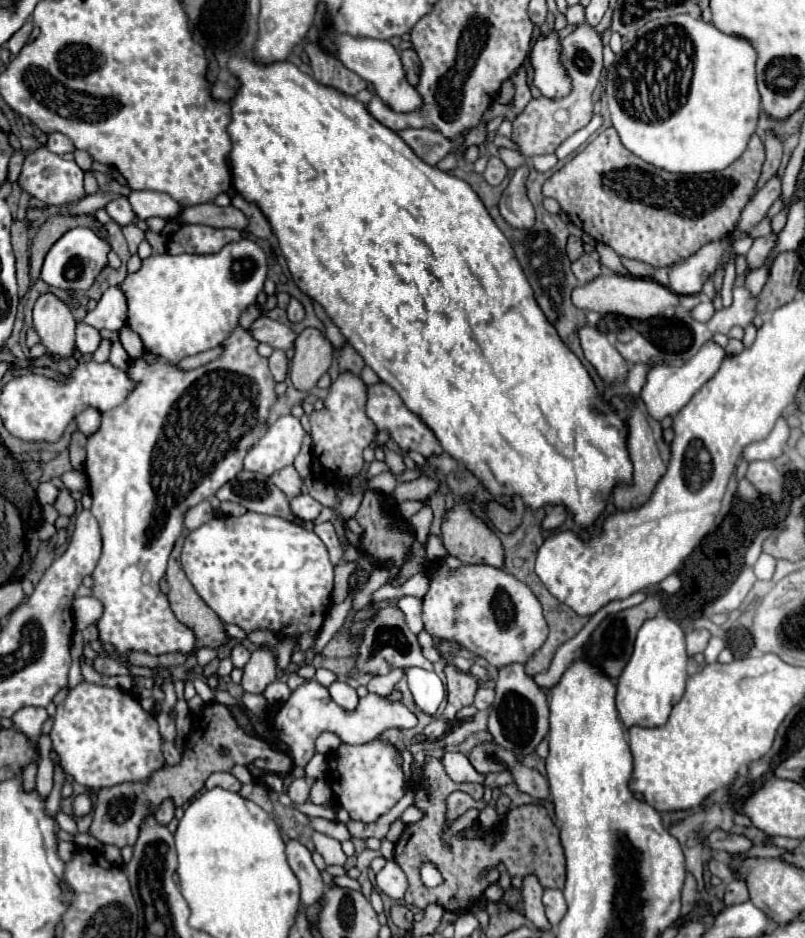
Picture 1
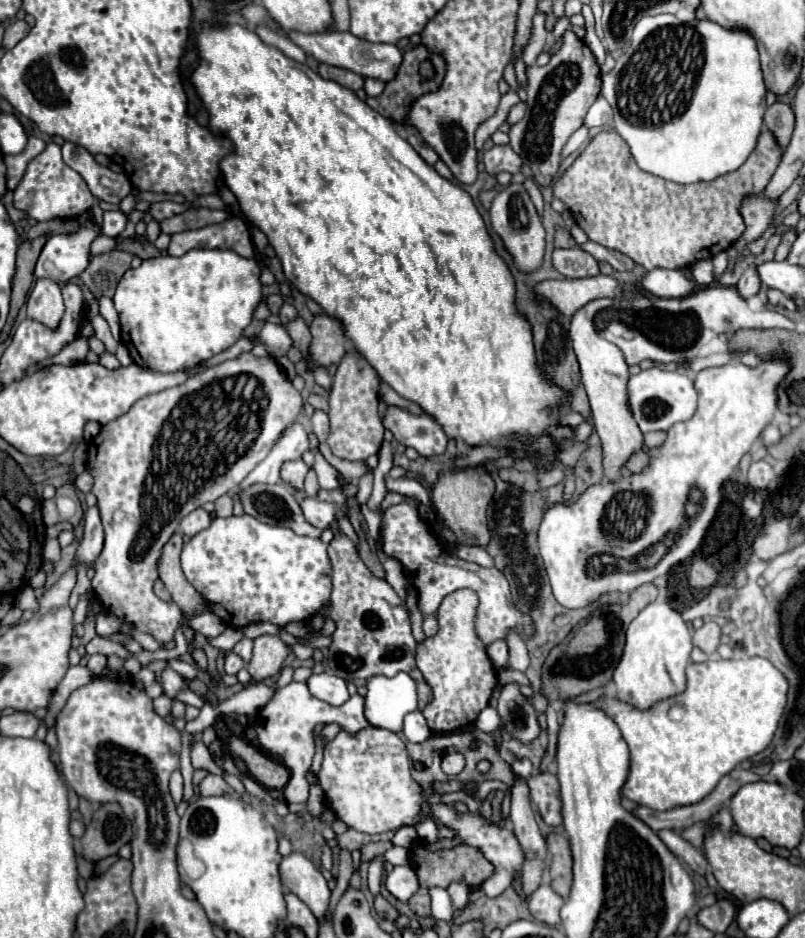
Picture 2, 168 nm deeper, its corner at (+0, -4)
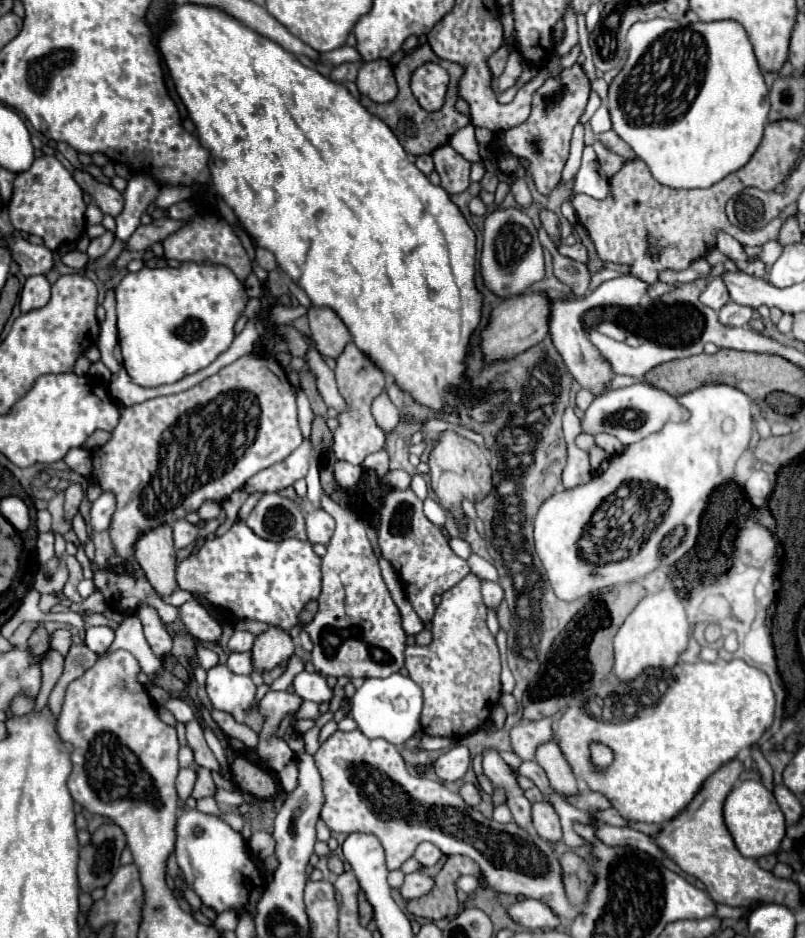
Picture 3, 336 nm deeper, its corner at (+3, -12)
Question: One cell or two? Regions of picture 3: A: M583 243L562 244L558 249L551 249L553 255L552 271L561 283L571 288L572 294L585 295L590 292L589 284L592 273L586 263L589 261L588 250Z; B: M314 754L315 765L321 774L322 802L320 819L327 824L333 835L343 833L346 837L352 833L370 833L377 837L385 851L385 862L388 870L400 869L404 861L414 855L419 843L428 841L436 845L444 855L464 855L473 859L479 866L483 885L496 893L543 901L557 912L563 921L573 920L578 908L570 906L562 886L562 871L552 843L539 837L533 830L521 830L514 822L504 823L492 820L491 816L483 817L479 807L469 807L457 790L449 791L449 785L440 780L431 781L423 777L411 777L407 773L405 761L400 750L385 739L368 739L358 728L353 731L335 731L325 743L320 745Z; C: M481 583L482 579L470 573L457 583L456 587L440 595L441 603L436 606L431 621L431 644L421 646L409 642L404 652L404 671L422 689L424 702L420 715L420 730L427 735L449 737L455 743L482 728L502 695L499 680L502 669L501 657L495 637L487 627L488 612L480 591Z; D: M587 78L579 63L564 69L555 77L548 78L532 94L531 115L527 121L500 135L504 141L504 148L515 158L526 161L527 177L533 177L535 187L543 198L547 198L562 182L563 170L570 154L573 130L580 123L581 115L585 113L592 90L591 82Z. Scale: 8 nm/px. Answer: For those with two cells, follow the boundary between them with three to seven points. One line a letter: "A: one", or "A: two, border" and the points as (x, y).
A: two, border (557, 250), (563, 255), (585, 264)
B: one
C: one
D: one

